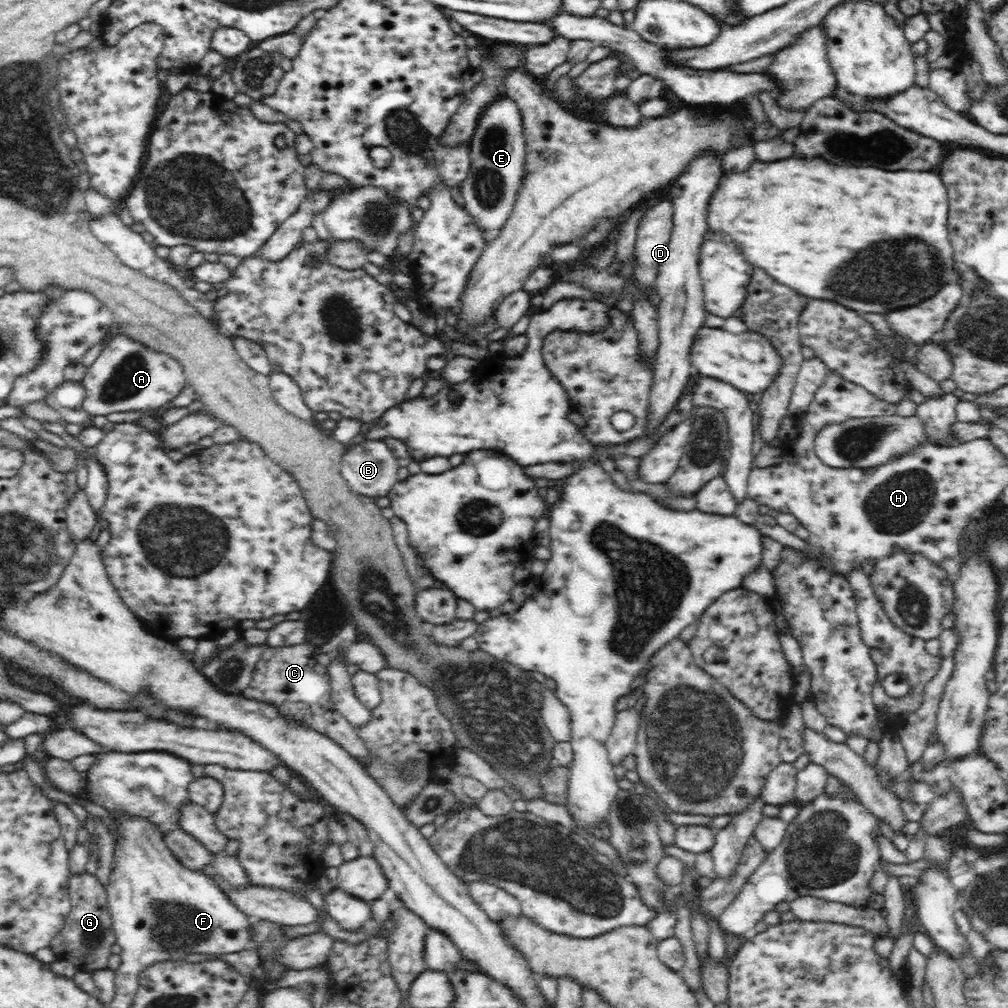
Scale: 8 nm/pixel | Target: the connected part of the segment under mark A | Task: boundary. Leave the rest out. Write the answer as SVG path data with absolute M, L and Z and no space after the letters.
M125 334L114 335L81 380L86 389L82 406L91 416L114 412L160 408L170 404L184 386L189 385L182 365L169 355L150 350L141 341Z

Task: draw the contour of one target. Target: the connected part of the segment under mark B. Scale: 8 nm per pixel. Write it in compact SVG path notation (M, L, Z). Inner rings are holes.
M366 439L350 448L344 453L341 460L341 475L355 493L377 499L387 496L392 487L398 482L398 461L388 449L384 440Z

